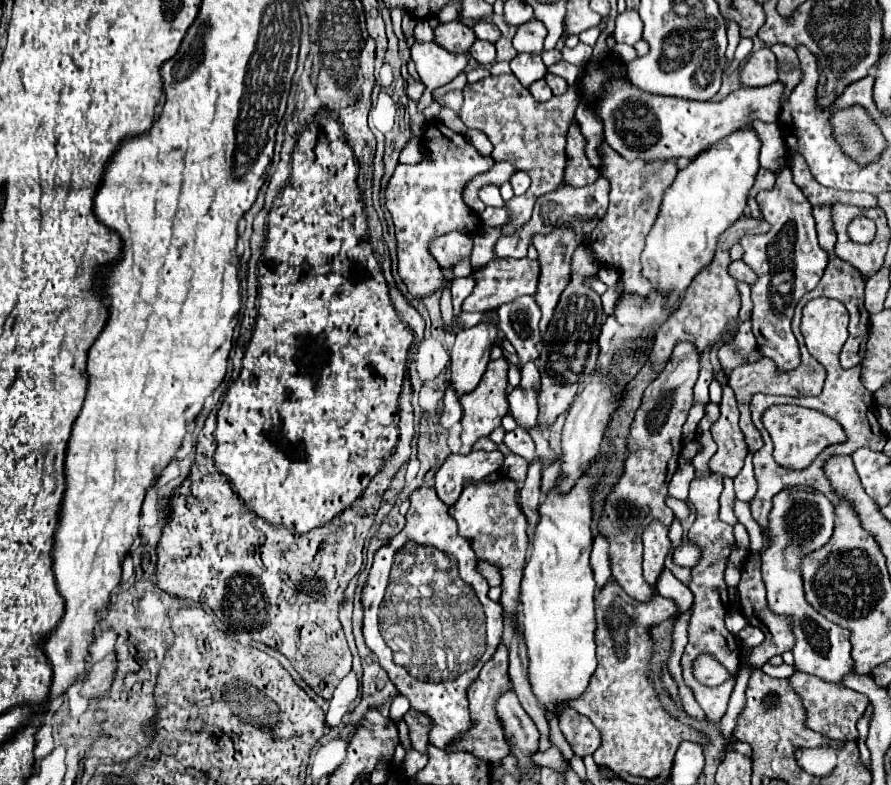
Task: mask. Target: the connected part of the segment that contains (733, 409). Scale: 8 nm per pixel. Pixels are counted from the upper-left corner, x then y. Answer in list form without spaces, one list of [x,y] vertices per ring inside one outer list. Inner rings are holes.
[[[722,384],[722,402],[720,402],[720,418],[712,424],[712,438],[718,449],[710,459],[710,470],[722,477],[734,479],[748,454],[748,446],[738,428],[738,406],[734,392],[728,384]]]

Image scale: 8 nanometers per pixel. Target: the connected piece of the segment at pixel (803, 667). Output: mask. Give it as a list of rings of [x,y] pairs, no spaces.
[[[790,486],[778,492],[772,500],[772,510],[768,516],[768,538],[770,544],[762,550],[762,578],[768,590],[768,608],[786,616],[792,624],[792,634],[796,638],[792,654],[794,664],[800,672],[814,674],[822,680],[840,682],[846,672],[852,670],[850,660],[850,632],[846,628],[826,620],[804,596],[802,586],[802,560],[828,544],[834,532],[834,506],[818,490],[806,486]]]

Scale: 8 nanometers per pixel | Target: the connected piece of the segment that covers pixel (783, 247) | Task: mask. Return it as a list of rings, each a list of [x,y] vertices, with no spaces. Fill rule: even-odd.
[[[788,166],[776,174],[774,188],[758,192],[756,202],[760,204],[770,230],[766,234],[752,234],[740,240],[740,246],[744,248],[742,262],[756,272],[756,282],[752,284],[752,332],[756,342],[760,342],[760,354],[770,358],[780,372],[790,372],[800,364],[800,350],[796,336],[792,334],[790,320],[802,294],[810,292],[820,282],[828,256],[818,246],[812,204],[794,184],[792,170]]]

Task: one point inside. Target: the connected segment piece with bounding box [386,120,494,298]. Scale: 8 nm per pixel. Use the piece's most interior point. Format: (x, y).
(425, 199)

